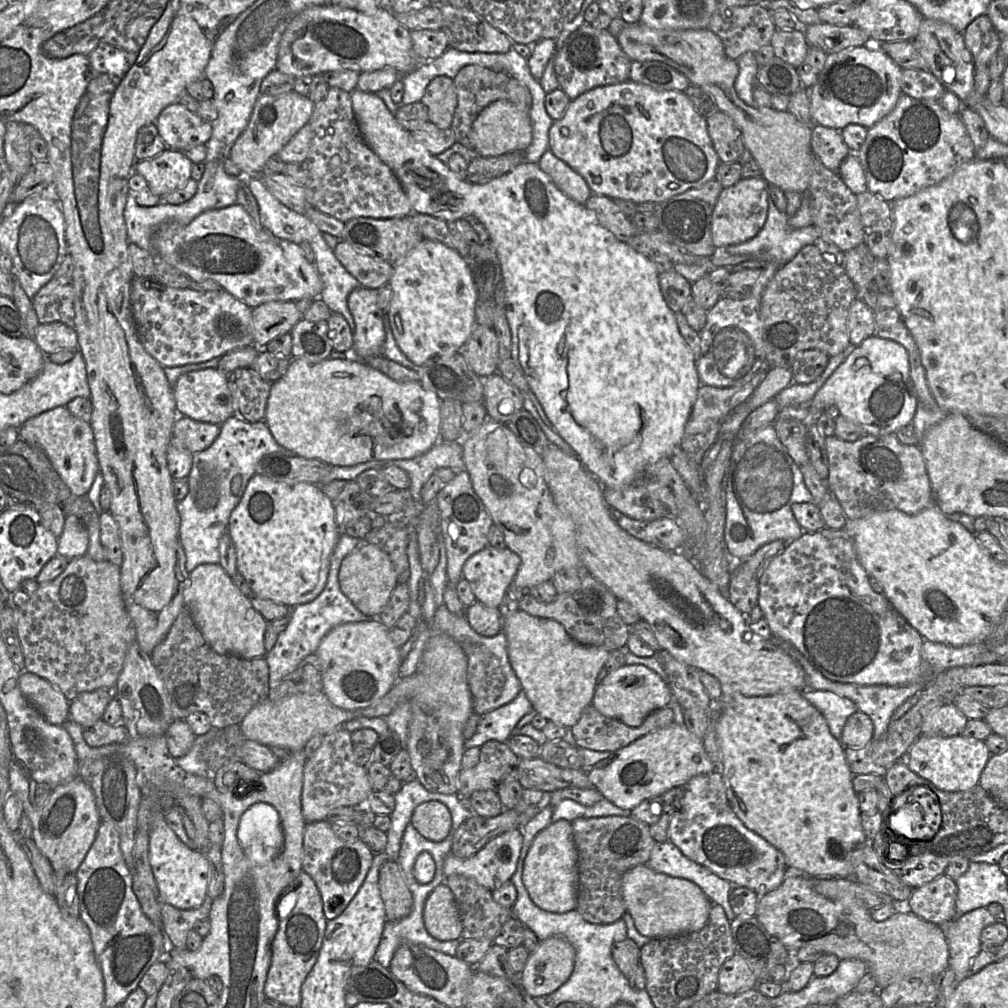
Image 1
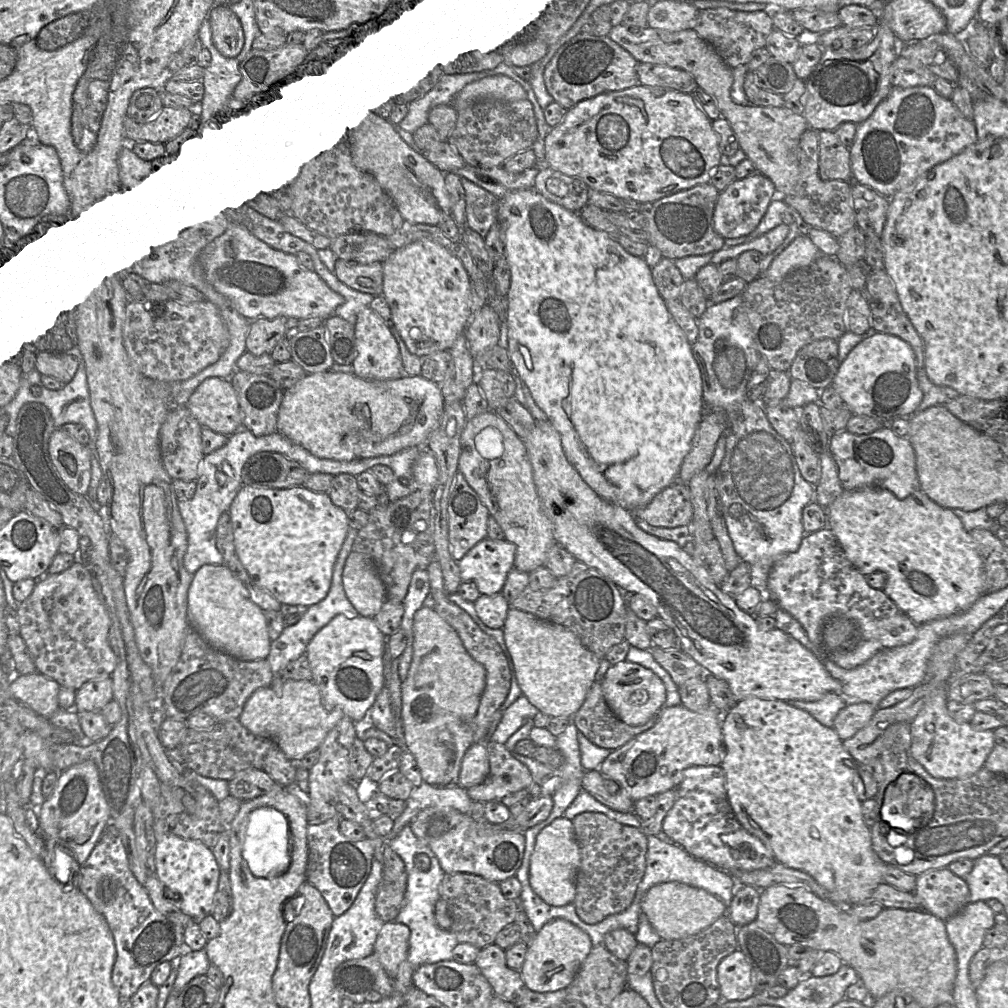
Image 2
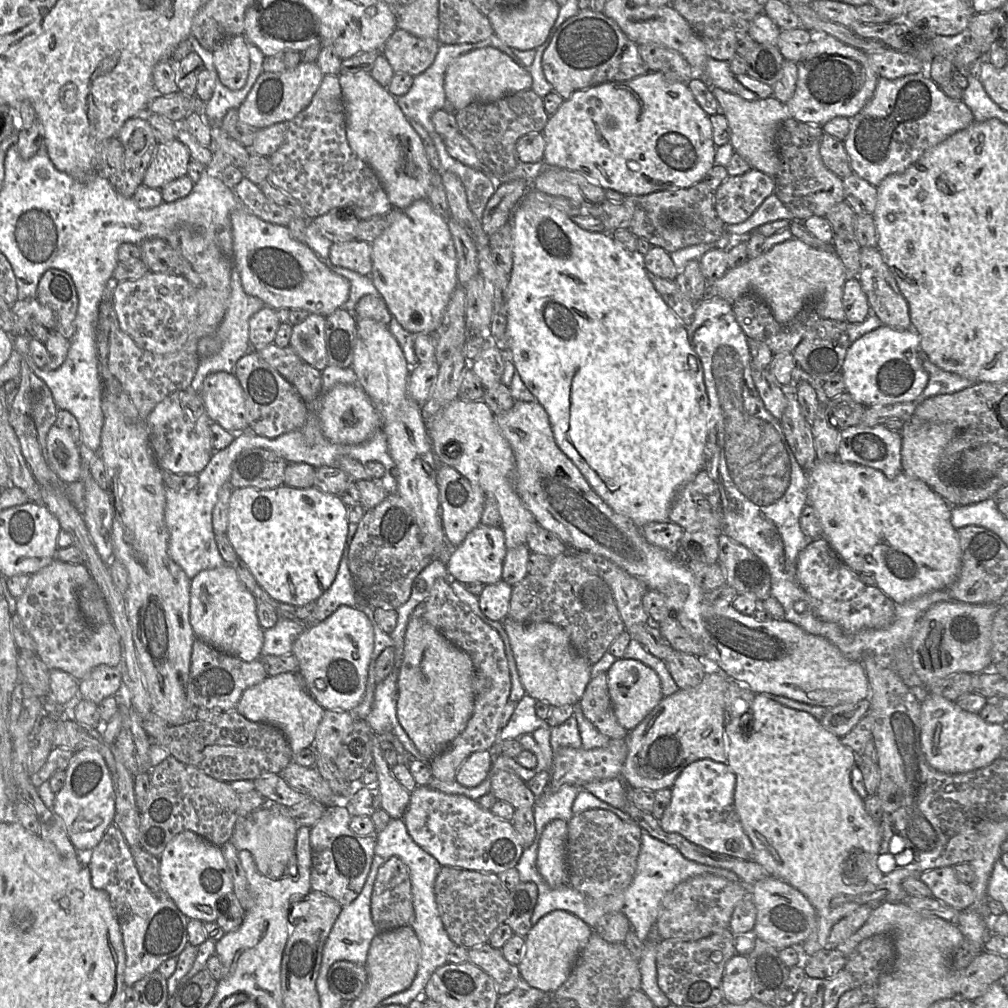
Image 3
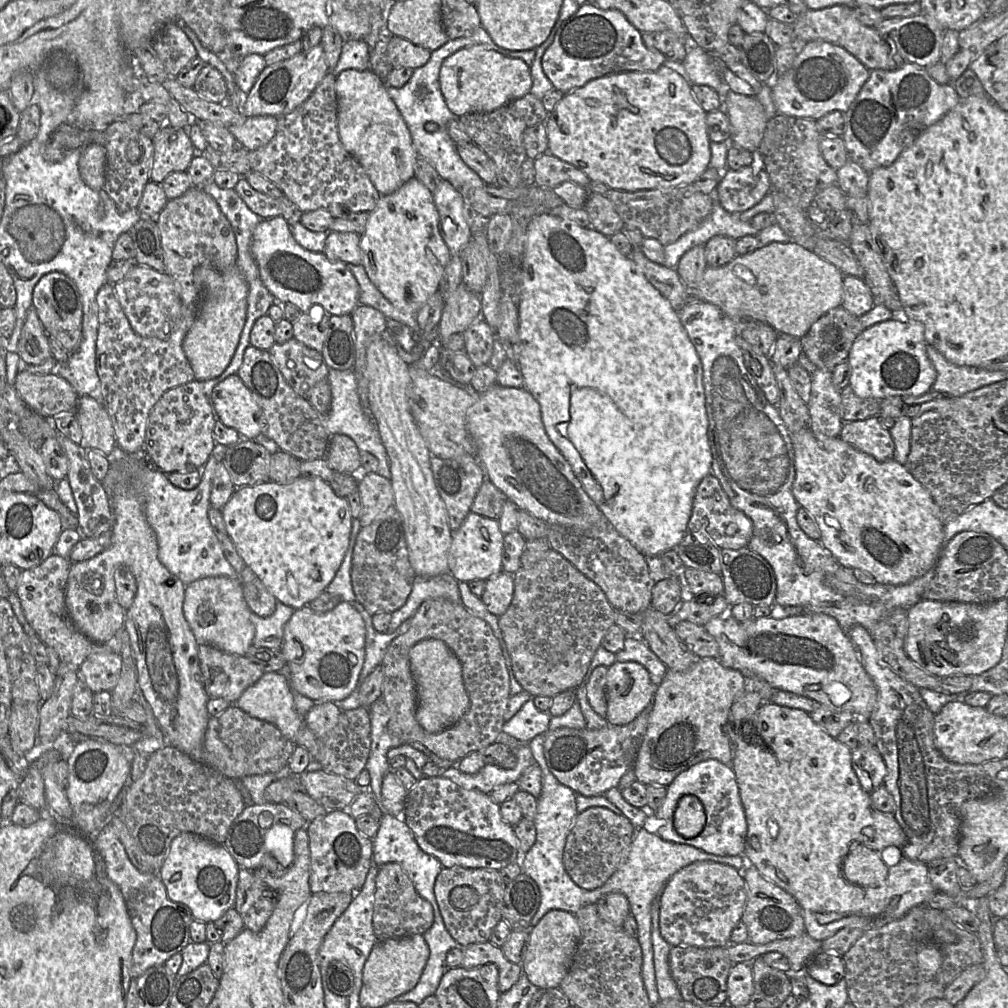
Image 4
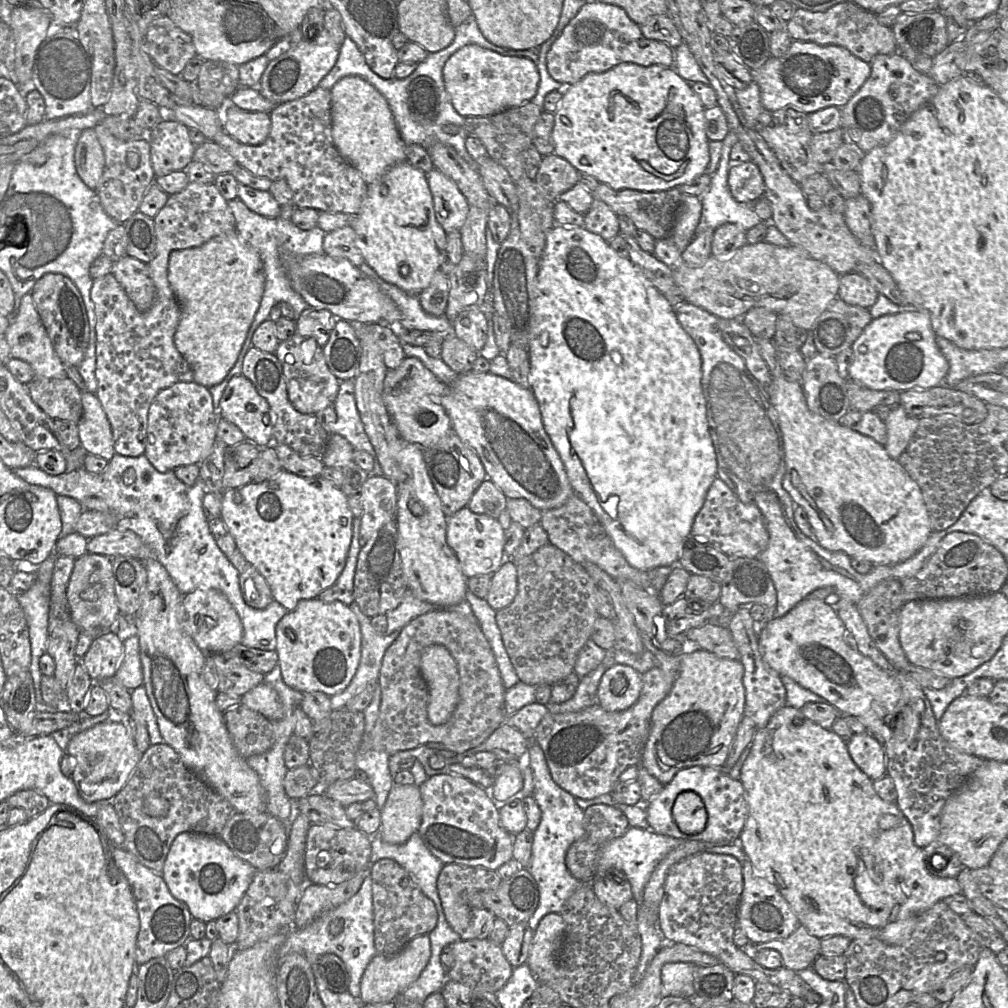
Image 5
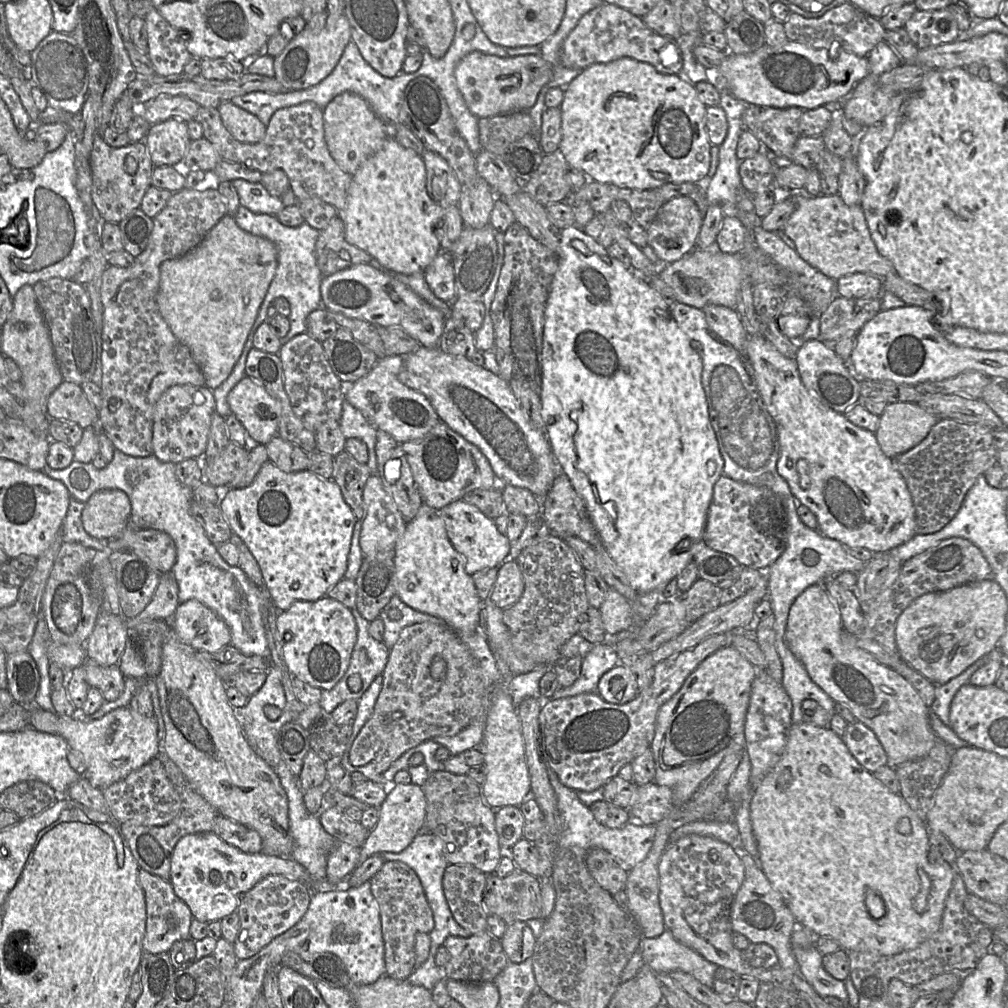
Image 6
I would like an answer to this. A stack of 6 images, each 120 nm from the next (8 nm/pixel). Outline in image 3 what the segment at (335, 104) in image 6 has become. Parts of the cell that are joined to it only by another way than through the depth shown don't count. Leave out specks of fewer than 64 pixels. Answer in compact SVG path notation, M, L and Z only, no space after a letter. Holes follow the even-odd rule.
M370 73L339 75L346 115L346 138L351 150L369 165L378 176L394 208L405 209L414 201L426 198L433 169L428 161L421 138L399 107L396 97L380 85Z

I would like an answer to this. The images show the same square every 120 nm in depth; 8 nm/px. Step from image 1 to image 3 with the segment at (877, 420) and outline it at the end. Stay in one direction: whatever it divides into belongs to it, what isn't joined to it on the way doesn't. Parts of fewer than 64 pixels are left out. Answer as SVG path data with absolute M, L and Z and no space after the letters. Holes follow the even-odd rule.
M886 325L863 335L852 343L847 351L841 373L846 392L854 401L865 406L884 406L897 403L909 403L919 399L928 385L929 375L923 368L919 357L920 337L913 329L899 330Z

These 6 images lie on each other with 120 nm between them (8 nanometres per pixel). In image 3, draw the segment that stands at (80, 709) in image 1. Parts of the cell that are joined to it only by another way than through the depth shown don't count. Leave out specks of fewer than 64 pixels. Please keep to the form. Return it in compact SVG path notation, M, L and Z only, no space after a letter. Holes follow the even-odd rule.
M100 665L78 681L79 698L99 704L103 699L118 694L122 686L118 666Z

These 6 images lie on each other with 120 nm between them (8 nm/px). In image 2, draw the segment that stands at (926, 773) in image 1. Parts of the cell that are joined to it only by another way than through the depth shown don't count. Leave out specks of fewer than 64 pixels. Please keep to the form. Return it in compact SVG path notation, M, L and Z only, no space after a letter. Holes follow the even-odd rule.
M946 686L930 687L930 698L910 723L911 754L932 777L959 779L971 776L984 767L996 744L993 730L976 730L970 722L956 722L947 710L947 700Z

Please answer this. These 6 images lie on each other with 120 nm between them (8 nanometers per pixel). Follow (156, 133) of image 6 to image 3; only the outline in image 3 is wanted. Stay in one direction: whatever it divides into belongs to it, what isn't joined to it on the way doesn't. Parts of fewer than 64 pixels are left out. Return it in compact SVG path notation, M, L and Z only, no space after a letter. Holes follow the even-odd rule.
M179 139L159 143L142 185L161 190L173 180L187 175L191 160L188 147Z

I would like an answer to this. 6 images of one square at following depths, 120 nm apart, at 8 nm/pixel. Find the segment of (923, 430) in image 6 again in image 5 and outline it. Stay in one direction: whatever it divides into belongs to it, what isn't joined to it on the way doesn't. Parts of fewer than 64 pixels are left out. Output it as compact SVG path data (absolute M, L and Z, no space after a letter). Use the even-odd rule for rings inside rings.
M895 406L884 423L887 428L887 442L884 448L892 459L897 460L915 434L919 419L910 417L903 407Z

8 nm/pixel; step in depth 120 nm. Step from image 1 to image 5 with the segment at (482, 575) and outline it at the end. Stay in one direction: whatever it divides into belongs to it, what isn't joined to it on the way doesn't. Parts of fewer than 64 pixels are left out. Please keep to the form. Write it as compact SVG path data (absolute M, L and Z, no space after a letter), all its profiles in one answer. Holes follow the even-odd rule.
M464 507L447 518L446 533L447 544L457 556L467 580L478 575L493 575L506 559L505 530L495 518L473 513L468 507Z

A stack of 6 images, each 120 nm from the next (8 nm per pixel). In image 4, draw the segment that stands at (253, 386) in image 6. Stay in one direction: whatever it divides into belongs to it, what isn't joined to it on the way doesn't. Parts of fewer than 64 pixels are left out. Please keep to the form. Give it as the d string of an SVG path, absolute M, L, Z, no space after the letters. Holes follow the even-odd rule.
M237 374L231 375L218 383L213 389L210 401L216 418L226 427L235 429L242 438L255 440L262 435L259 425L261 410L255 402L251 391Z

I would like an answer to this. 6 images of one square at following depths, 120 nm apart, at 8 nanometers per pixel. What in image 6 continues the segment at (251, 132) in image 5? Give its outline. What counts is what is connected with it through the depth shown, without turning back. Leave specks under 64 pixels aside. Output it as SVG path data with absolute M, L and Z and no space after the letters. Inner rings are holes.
M231 100L222 102L218 110L224 126L236 140L257 143L264 138L267 126L255 114Z

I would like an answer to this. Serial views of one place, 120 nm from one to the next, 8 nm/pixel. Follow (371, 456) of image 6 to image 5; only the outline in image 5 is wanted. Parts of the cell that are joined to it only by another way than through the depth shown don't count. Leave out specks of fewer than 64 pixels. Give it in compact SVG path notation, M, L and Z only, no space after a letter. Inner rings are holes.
M354 380L340 382L333 405L337 420L333 425L330 425L329 433L339 434L346 438L354 449L368 452L374 460L372 475L385 477L357 409Z

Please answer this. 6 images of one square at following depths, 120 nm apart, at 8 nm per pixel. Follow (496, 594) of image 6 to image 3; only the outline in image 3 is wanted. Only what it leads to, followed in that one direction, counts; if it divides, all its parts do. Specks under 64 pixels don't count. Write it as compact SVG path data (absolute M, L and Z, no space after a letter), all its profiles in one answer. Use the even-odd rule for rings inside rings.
M503 579L486 585L479 596L479 605L483 614L493 621L503 621L508 617L513 586Z

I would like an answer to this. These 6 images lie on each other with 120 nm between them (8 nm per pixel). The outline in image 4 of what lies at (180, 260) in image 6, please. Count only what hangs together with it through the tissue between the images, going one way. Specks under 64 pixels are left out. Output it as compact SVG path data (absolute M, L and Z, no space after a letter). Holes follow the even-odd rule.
M211 266L195 269L195 283L201 291L198 315L183 340L183 350L199 382L215 379L230 364L247 317L247 281L234 266L219 272Z

